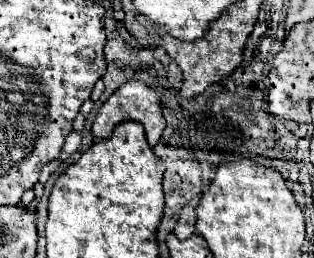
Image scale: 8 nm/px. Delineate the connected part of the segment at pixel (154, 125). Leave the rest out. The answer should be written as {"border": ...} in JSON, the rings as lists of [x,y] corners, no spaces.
{"border":[[[125,81],[125,83],[103,103],[103,107],[101,107],[101,111],[99,111],[99,115],[97,115],[95,123],[93,123],[93,135],[95,135],[95,137],[101,137],[101,139],[111,137],[113,127],[115,127],[117,123],[129,121],[129,119],[135,119],[135,121],[139,121],[139,123],[143,125],[145,137],[147,141],[149,141],[149,145],[153,147],[153,145],[159,141],[159,137],[161,137],[161,133],[163,133],[163,129],[165,129],[165,119],[163,119],[163,115],[161,115],[161,103],[159,103],[159,91],[157,91],[157,89],[151,89],[151,87],[145,85],[143,81]]]}

